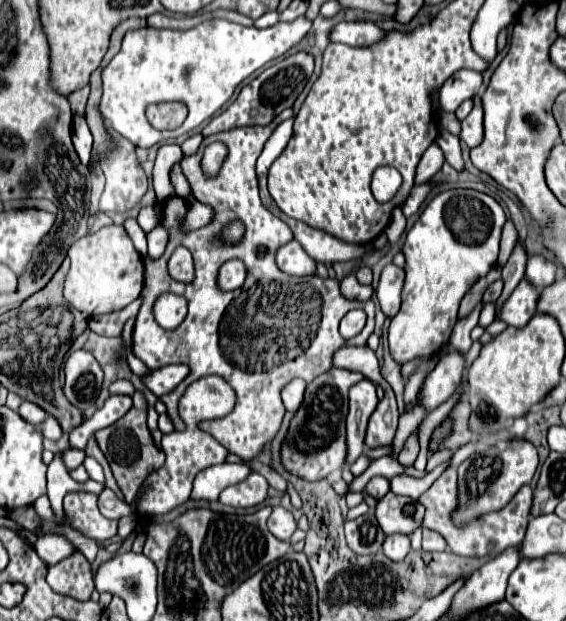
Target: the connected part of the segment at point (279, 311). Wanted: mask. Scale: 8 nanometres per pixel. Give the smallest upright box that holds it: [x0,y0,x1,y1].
[132,109,375,461]

